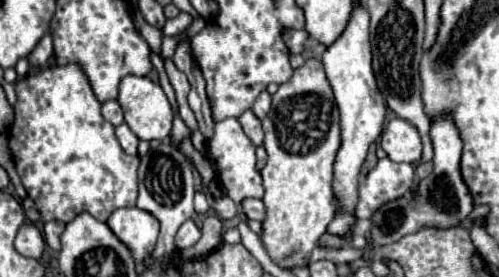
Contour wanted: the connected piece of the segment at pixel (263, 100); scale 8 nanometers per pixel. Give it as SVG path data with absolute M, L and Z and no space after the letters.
M262 91L262 93L258 95L258 99L256 99L254 107L252 107L252 111L254 111L254 115L256 115L258 119L264 119L264 117L266 117L266 113L268 113L268 109L270 109L270 101L272 101L272 97L270 97L268 91Z

